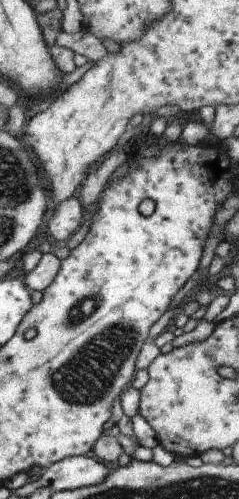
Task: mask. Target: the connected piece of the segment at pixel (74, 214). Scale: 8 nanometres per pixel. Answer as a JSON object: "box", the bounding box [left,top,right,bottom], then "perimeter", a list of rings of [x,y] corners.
{"box":[47,196,83,241],"perimeter":[[[71,196],[55,205],[47,222],[47,231],[55,241],[69,239],[82,223],[83,208],[78,196]]]}

